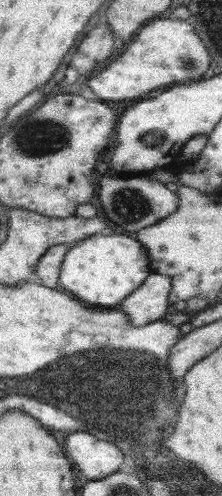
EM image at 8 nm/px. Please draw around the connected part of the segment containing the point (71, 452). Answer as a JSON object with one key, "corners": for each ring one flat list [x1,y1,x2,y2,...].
{"corners":[[64,434,62,440,67,457,72,459,76,470,79,470,87,480,100,480,110,473,128,467,127,459,121,450,91,434]]}

